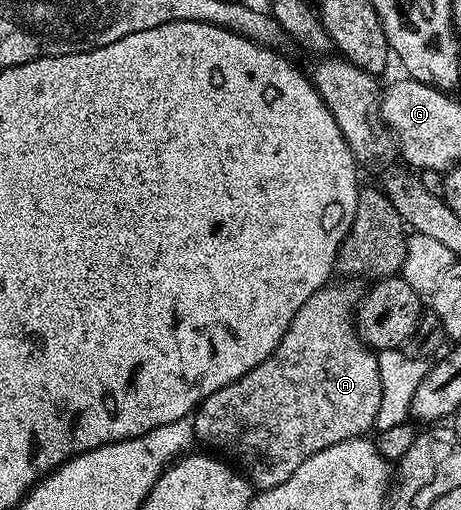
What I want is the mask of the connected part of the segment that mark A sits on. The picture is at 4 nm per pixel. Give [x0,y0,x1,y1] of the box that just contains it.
[194,285,382,491]

